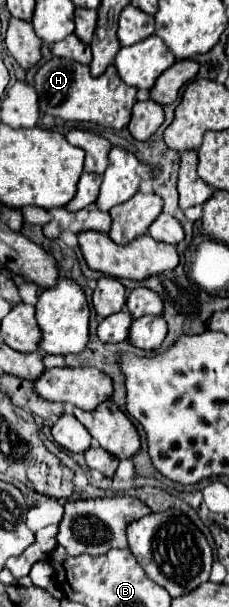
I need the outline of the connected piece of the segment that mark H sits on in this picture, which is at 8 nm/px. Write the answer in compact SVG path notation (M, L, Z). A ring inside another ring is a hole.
M57 58L43 62L35 74L35 90L39 96L39 108L43 114L51 114L63 120L83 120L95 122L105 128L121 130L131 120L131 108L137 102L137 88L127 86L119 76L117 68L109 66L105 74L93 78L89 74L89 66L77 64L75 60Z

